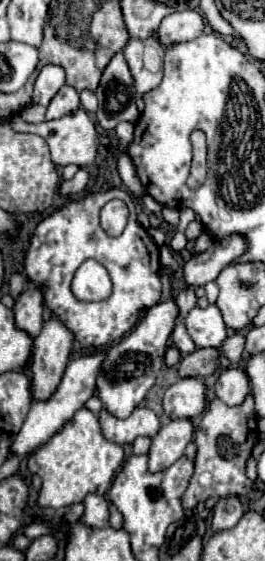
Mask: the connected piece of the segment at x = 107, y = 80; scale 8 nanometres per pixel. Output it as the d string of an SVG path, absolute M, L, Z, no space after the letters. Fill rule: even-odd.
M115 53L103 71L101 83L95 91L99 99L97 123L103 131L113 131L121 121L137 121L135 83L123 53Z

